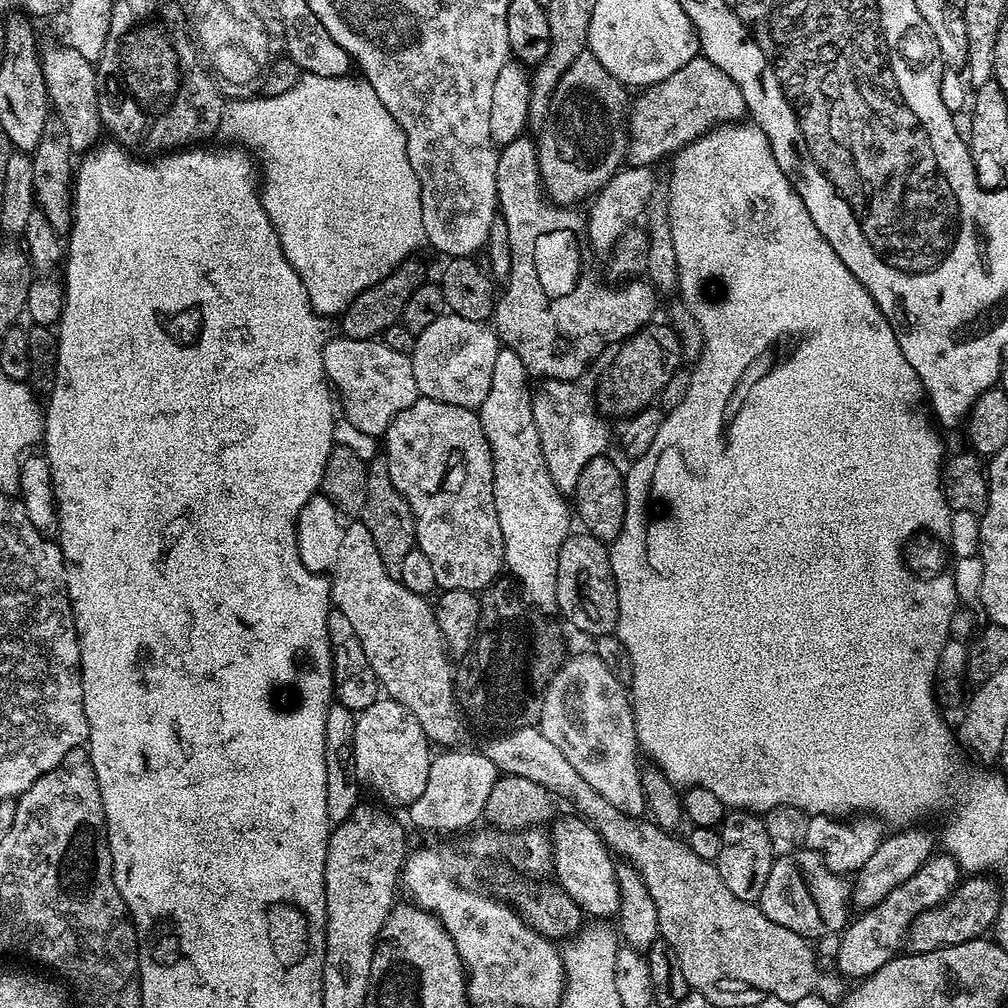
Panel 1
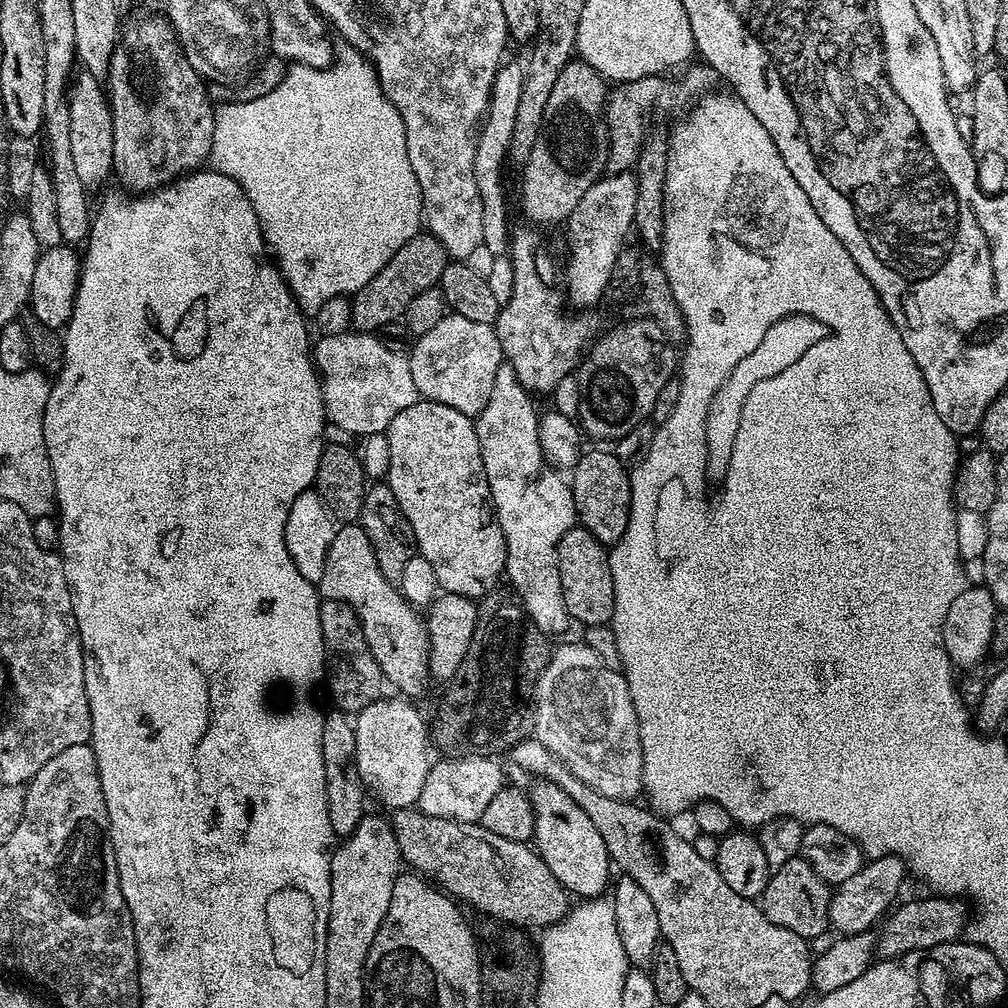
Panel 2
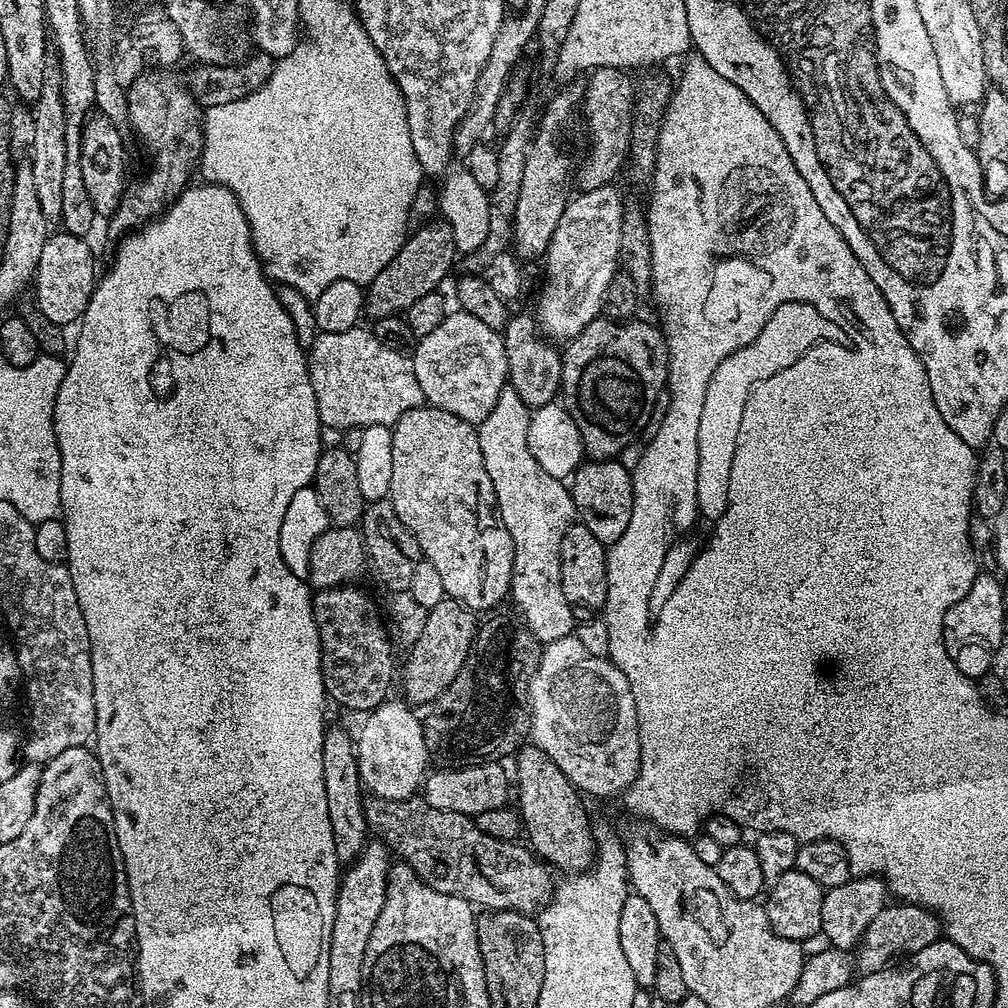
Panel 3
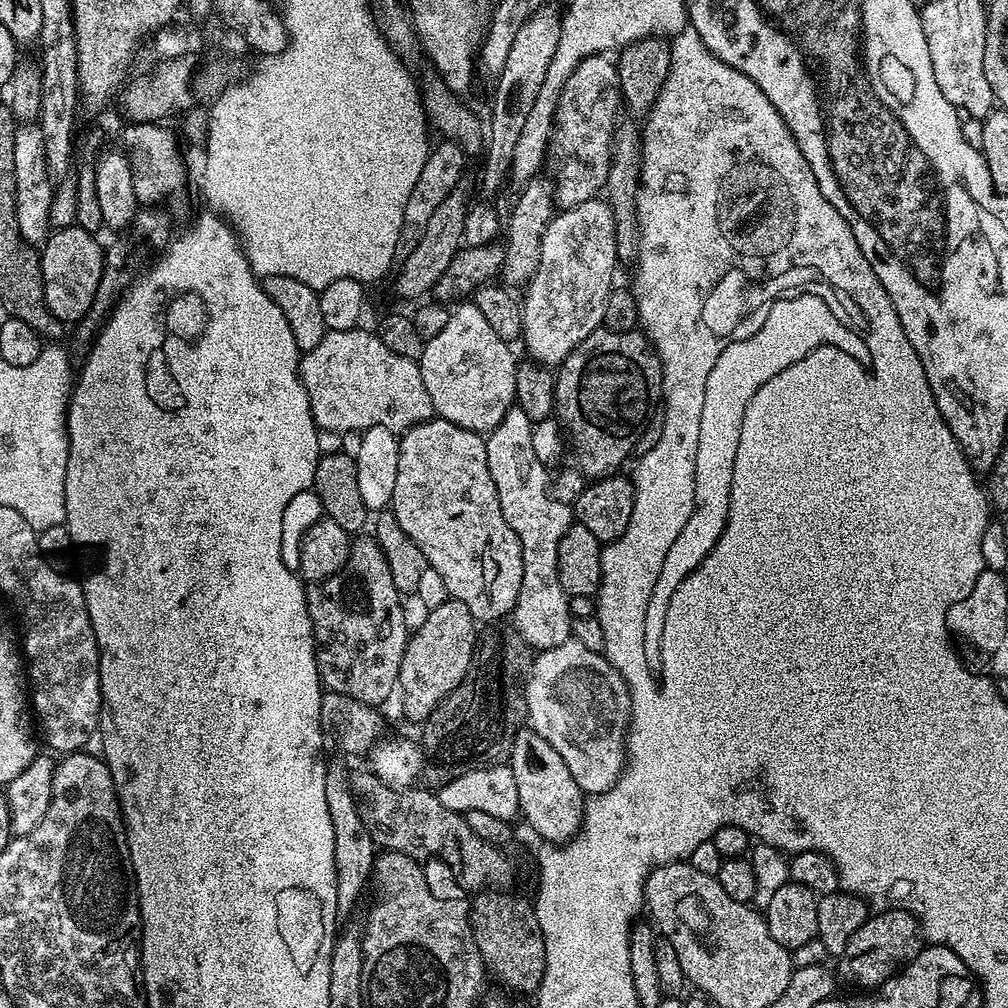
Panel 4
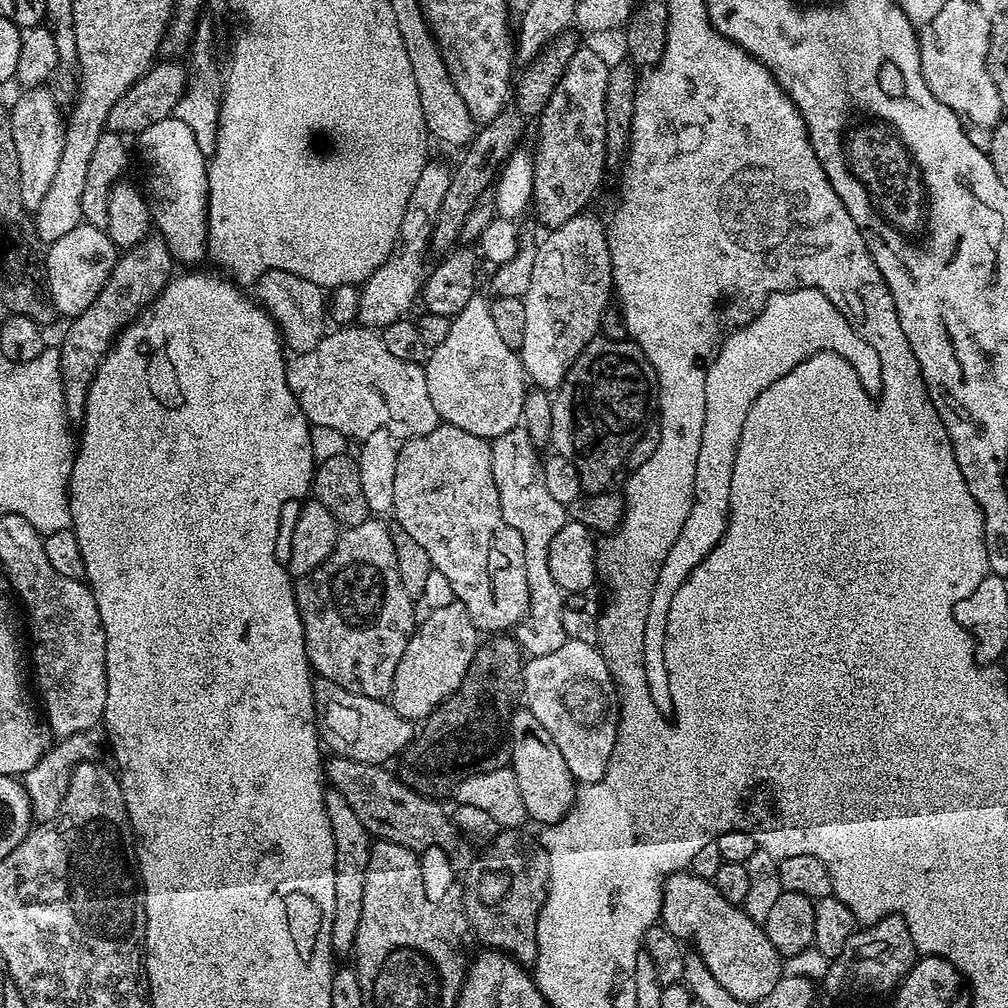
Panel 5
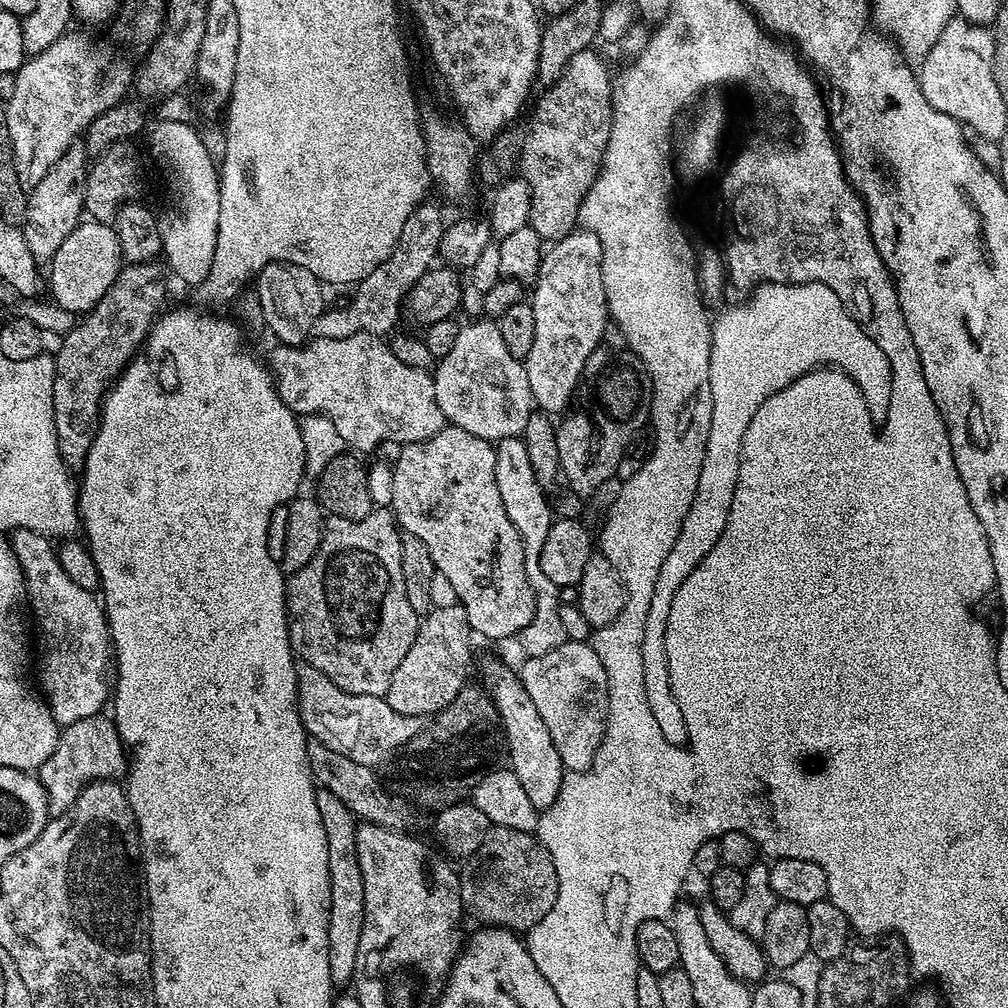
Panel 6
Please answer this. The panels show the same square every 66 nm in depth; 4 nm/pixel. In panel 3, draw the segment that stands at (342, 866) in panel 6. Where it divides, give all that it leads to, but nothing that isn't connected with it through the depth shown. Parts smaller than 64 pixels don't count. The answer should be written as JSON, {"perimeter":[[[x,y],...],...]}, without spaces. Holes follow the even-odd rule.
{"perimeter":[[[325,727],[322,742],[322,778],[326,782],[326,810],[330,810],[330,830],[334,830],[334,850],[342,862],[355,860],[370,839],[364,801],[366,789],[361,784],[357,741],[344,728]]]}

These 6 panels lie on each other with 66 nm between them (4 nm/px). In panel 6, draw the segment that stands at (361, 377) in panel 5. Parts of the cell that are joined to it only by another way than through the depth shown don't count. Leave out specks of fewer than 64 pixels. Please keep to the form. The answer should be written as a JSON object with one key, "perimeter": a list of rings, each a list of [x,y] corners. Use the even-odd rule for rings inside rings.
{"perimeter":[[[353,334],[333,340],[312,338],[301,347],[276,346],[266,364],[276,385],[276,393],[291,412],[301,417],[326,417],[334,422],[334,430],[342,434],[345,445],[357,453],[379,449],[380,444],[387,440],[401,446],[422,442],[446,427],[438,398],[434,398],[433,373],[406,366],[399,358],[394,358],[391,347],[374,334]]]}

